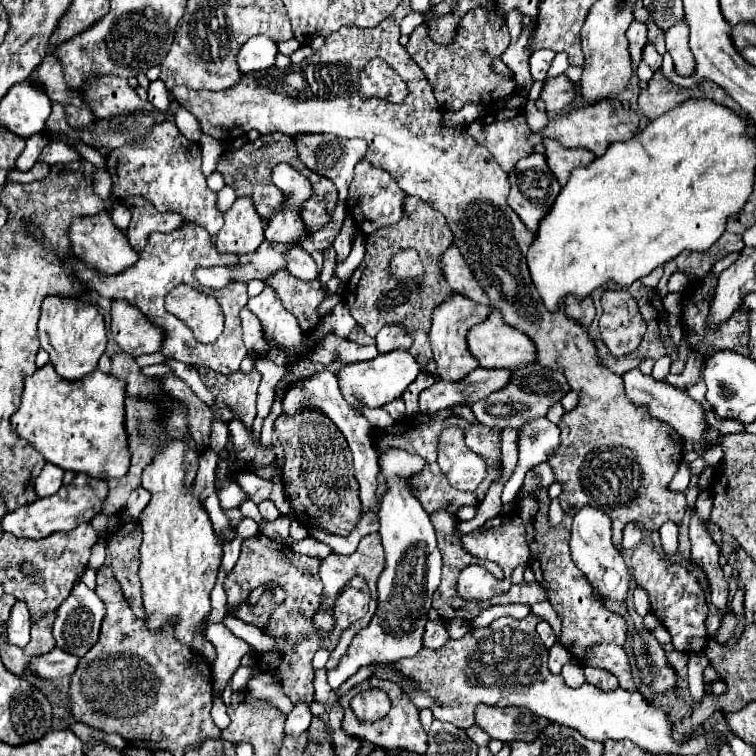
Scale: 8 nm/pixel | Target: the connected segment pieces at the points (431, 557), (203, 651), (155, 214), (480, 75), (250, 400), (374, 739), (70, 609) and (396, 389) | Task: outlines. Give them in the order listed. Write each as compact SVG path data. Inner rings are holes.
M382 448L378 450L378 464L386 478L386 492L378 510L380 536L386 552L386 570L378 580L378 610L370 624L354 636L336 670L328 672L330 686L340 686L360 666L414 656L422 648L422 630L432 608L432 594L440 584L442 562L434 526L410 486L410 480L426 468L426 460L402 448Z
M116 354L112 358L112 376L126 382L126 392L130 396L156 398L168 414L168 434L170 442L164 444L154 462L146 466L142 474L142 486L152 494L152 500L142 510L140 524L144 530L144 540L140 546L140 584L142 602L146 610L146 626L150 632L160 634L168 624L172 626L174 638L186 644L206 662L216 660L216 648L206 640L204 624L210 614L210 592L214 588L218 566L222 560L222 546L216 540L210 518L202 508L200 500L190 494L192 480L198 470L196 446L186 430L186 416L180 404L172 402L156 384L156 378L146 378L134 362L134 356Z
M133 196L126 199L125 204L132 204L132 214L128 226L128 240L136 252L142 252L148 244L152 232L168 233L178 230L184 224L184 218L177 212L158 212L154 206L142 196Z
M474 8L462 16L456 28L456 36L450 44L436 44L430 38L428 26L420 24L410 34L408 52L420 64L426 78L434 86L434 96L440 108L460 110L464 104L492 106L498 98L510 94L516 88L514 80L504 78L492 70L492 58L501 57L509 43L510 36L504 16L494 10Z
M196 368L202 382L214 396L214 408L222 414L222 420L242 420L250 430L256 418L256 390L260 384L260 372L252 370L248 374L234 372L230 376L220 376L206 368Z
M380 680L378 688L386 690L388 696L390 696L390 702L392 702L392 708L390 712L378 720L378 722L360 722L358 718L354 718L354 712L350 710L350 700L344 696L340 696L340 706L344 710L344 720L342 720L342 730L350 736L357 736L358 738L366 738L368 742L376 744L376 746L382 746L382 748L406 748L410 752L418 752L418 754L424 754L426 752L426 746L428 746L428 740L426 740L426 732L418 720L418 710L416 706L410 702L408 694L398 686L394 684L392 680Z
M84 582L74 584L70 596L56 608L56 620L52 624L52 636L56 640L56 648L60 648L68 654L74 654L74 656L84 656L86 650L90 650L90 646L94 646L94 642L98 638L100 622L106 614L104 610L106 610L106 606L94 590L90 590Z
M394 350L390 354L380 354L368 362L346 364L344 368L336 372L336 378L338 378L338 386L340 386L344 400L356 414L360 414L362 408L382 408L384 404L402 396L406 386L414 382L418 374L420 374L420 368L418 368L416 358L410 352Z

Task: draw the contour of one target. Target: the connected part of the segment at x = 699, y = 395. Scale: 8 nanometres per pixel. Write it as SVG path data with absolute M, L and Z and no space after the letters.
M701 378L700 382L696 383L695 385L688 386L688 388L686 388L686 392L693 400L698 403L702 403L706 393L706 385L703 379Z

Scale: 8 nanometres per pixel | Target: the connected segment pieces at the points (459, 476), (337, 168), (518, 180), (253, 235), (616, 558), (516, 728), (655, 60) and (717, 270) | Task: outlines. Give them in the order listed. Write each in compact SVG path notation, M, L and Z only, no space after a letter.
M450 426L440 436L438 466L444 470L450 486L464 492L474 492L486 478L486 460L466 446L456 426Z
M298 134L298 136L294 136L294 144L296 144L298 158L302 160L302 164L312 172L330 178L338 188L338 202L342 202L346 206L348 186L352 182L352 170L354 170L356 162L362 158L362 154L366 152L366 142L344 140L344 138L328 136L328 134Z
M530 154L530 156L518 160L516 168L508 174L508 180L510 180L510 196L508 196L510 208L520 216L520 220L524 222L524 226L530 232L536 232L538 222L544 218L546 210L550 210L550 206L560 190L558 180L554 178L550 168L546 166L544 154Z
M238 198L230 210L224 212L224 226L216 236L216 248L220 252L228 252L228 254L248 254L254 252L264 240L264 224L258 218L254 204L250 202L250 198Z
M582 506L574 518L572 518L572 530L570 530L570 550L574 564L586 574L594 590L598 590L600 598L612 598L616 602L626 600L628 584L630 584L630 572L624 564L622 554L612 544L612 532L610 532L610 516L604 514L598 508Z
M476 706L476 724L490 736L502 742L524 740L530 742L544 730L548 724L546 718L538 718L530 714L530 710L522 710L518 706Z
M646 44L644 46L644 62L652 68L652 72L656 72L660 68L660 62L662 62L662 56L654 50L652 44Z
M731 253L722 258L718 262L716 262L716 264L712 267L710 273L714 275L719 275L723 270L733 264L739 258L739 255L739 253Z

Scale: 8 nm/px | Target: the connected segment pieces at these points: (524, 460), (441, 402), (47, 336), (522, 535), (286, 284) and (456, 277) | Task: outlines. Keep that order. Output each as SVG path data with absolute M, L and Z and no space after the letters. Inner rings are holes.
M544 416L532 418L530 422L526 422L518 428L518 440L516 440L516 444L518 444L518 466L504 486L502 504L510 504L510 502L516 500L518 488L522 486L528 468L532 468L540 462L546 462L546 458L550 454L554 454L554 450L560 446L558 436L560 436L558 426L552 424Z
M476 368L460 382L438 380L420 394L420 412L434 414L456 404L472 406L474 402L488 398L492 392L502 390L512 378L510 368Z
M46 296L38 322L40 346L50 354L56 372L64 380L80 380L98 368L100 356L106 352L106 328L102 314L80 300Z
M502 516L502 520L482 524L462 536L462 546L482 560L496 562L504 570L506 580L518 564L530 558L526 528L518 516Z
M278 270L278 274L276 272L270 274L270 278L266 278L264 284L274 288L276 296L282 300L286 310L290 310L298 318L298 324L302 326L302 330L310 334L310 326L318 322L316 306L324 298L324 292L320 290L320 282L318 280L306 282L306 280L294 278L286 270Z
M454 244L442 254L440 260L442 260L442 262L440 262L442 276L444 276L446 284L448 284L454 292L458 292L458 294L462 294L462 296L466 296L466 298L472 298L472 300L476 300L476 302L480 302L480 304L488 304L488 306L490 306L490 300L486 298L484 290L480 288L480 284L478 284L476 278L472 276L472 270L468 268L468 264L464 262L460 250L458 250Z

